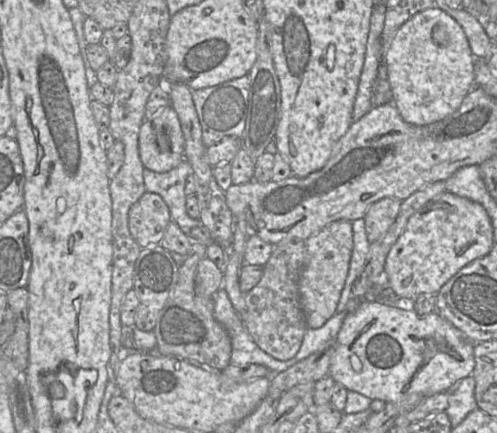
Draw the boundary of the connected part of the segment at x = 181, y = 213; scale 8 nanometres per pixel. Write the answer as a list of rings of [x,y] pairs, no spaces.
[[[186,159],[168,172],[158,173],[146,168],[143,172],[146,192],[157,193],[164,199],[172,221],[177,223],[186,235],[189,235],[193,227],[204,226],[199,219],[190,217],[186,210],[185,185],[191,173],[191,164]]]

